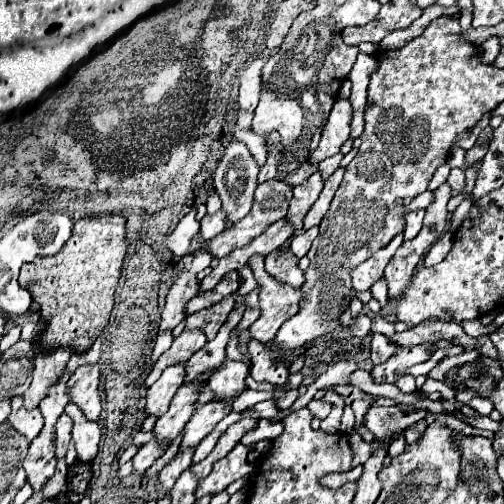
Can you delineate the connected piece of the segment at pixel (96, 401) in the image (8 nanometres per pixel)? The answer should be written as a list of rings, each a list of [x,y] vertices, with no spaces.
[[[98,363],[78,367],[68,381],[72,401],[84,411],[84,415],[90,421],[96,421],[102,411],[98,383],[100,383],[100,365]]]

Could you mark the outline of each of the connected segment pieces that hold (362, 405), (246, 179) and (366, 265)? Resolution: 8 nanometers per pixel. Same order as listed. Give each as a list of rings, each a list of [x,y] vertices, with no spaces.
[[[358,399],[352,403],[352,409],[356,413],[356,427],[364,427],[364,413],[368,411],[368,407],[374,403],[376,399]]]
[[[228,143],[214,171],[214,187],[222,199],[222,209],[228,213],[228,225],[240,221],[250,213],[258,185],[258,169],[258,163],[244,143]]]
[[[398,233],[384,249],[376,251],[368,261],[364,261],[356,269],[352,269],[352,273],[350,273],[352,289],[354,291],[370,289],[384,275],[384,265],[388,265],[388,261],[396,253],[396,249],[402,245],[402,241],[404,241],[404,233]]]

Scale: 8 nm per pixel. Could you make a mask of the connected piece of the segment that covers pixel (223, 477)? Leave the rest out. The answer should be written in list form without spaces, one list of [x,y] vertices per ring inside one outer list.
[[[236,445],[232,453],[228,453],[224,459],[216,461],[212,473],[204,479],[200,479],[196,487],[196,499],[204,495],[216,495],[222,493],[230,483],[234,483],[240,477],[250,477],[254,473],[254,467],[248,463],[248,449],[244,445]]]

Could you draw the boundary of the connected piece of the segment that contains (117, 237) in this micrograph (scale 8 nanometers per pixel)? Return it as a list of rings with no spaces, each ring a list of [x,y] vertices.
[[[104,215],[78,219],[72,227],[72,237],[56,255],[36,257],[32,263],[24,263],[18,281],[40,303],[42,319],[46,321],[40,337],[44,347],[68,345],[74,353],[84,353],[106,327],[126,257],[126,233],[120,233],[118,225],[124,225],[120,221],[126,221],[126,217]]]

